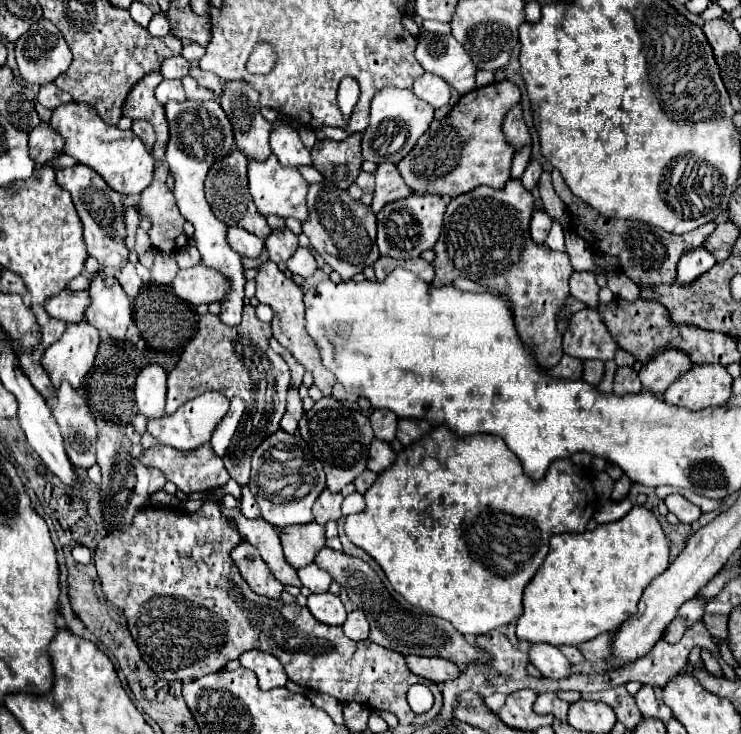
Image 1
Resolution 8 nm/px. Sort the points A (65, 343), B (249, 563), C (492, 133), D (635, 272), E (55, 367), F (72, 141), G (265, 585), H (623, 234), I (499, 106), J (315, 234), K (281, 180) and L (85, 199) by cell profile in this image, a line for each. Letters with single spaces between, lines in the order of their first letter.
A E
B G
C I
D H
F
J
K
L

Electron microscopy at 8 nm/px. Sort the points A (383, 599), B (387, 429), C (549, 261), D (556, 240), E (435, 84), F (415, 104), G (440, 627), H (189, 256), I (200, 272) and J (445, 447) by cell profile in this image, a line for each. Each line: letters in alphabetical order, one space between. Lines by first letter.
A G
B
C
D
E
F
H
I
J

